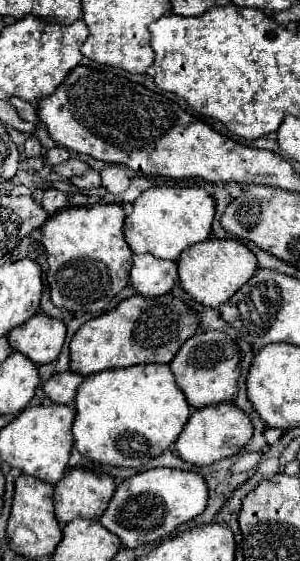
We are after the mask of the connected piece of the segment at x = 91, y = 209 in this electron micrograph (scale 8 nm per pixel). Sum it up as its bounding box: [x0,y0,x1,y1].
[42,203,132,311]

